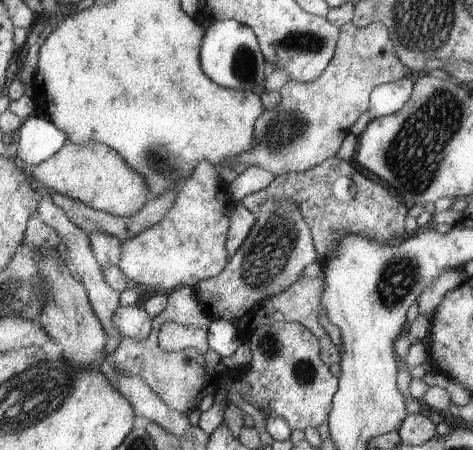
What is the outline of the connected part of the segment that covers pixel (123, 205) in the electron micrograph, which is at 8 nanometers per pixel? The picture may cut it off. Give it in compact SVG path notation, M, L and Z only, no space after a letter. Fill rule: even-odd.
M67 142L49 160L31 166L29 176L43 188L49 188L49 192L53 194L69 196L97 212L109 212L121 218L137 214L147 202L153 200L153 194L147 188L143 176L129 168L127 162L113 148L95 142L85 142L83 146Z

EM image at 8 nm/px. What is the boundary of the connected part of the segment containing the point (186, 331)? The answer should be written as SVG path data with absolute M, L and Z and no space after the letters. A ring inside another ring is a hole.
M175 322L163 324L159 330L159 348L163 352L181 352L181 350L199 350L201 354L207 354L207 330L195 328L195 326L179 326Z

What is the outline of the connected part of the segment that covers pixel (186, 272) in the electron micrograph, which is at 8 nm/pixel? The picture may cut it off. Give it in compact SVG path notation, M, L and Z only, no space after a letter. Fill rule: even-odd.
M199 162L193 174L177 188L173 208L163 216L163 220L139 236L121 242L121 260L117 266L127 276L129 284L141 284L155 288L161 294L171 294L179 288L193 288L195 284L223 272L229 262L229 254L225 250L229 198L221 190L219 178L217 166L211 162Z

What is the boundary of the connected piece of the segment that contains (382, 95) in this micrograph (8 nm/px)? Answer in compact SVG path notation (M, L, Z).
M413 76L401 78L399 82L377 86L369 96L367 112L369 112L371 120L387 118L387 116L393 116L395 112L399 112L405 106L405 102L409 100L411 92L413 92Z

